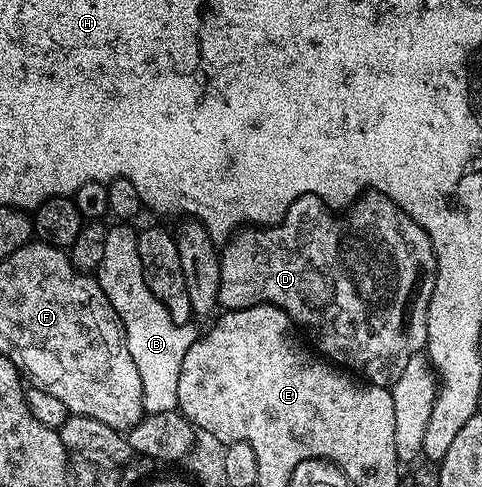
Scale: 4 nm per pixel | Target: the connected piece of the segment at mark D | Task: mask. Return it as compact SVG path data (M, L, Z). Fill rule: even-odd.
M366 192L342 214L331 212L330 207L326 206L320 198L308 194L305 198L295 200L295 204L291 204L291 208L286 212L285 219L278 222L277 225L238 230L232 238L228 239L227 245L220 251L220 255L221 279L219 280L217 300L222 311L242 310L262 304L277 306L304 333L306 330L313 337L314 343L312 342L312 345L328 361L360 376L364 381L372 382L375 386L391 387L393 382L399 379L399 374L406 367L407 360L425 350L425 341L427 340L427 316L425 313L429 307L433 285L437 279L437 258L433 254L433 245L425 229L415 220L411 220L411 216L407 212L403 212L401 206L396 206L386 194Z

